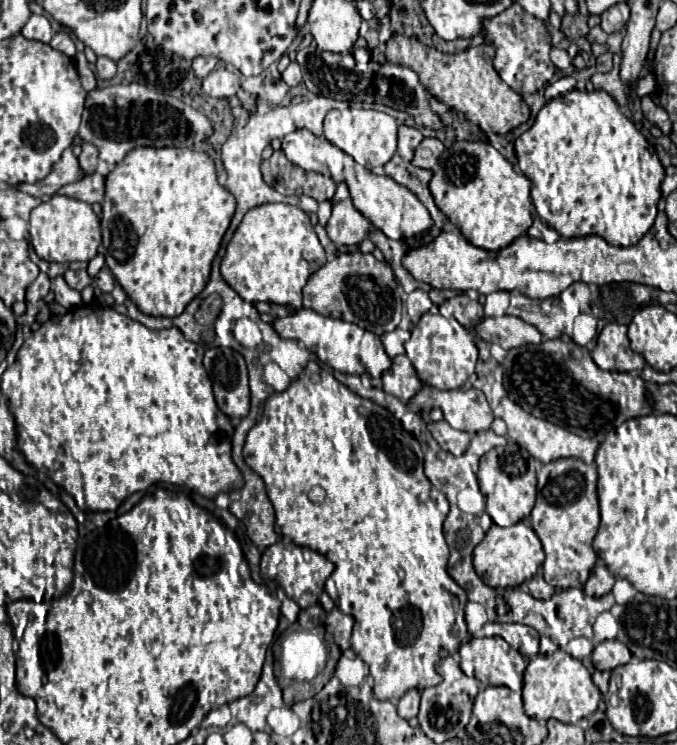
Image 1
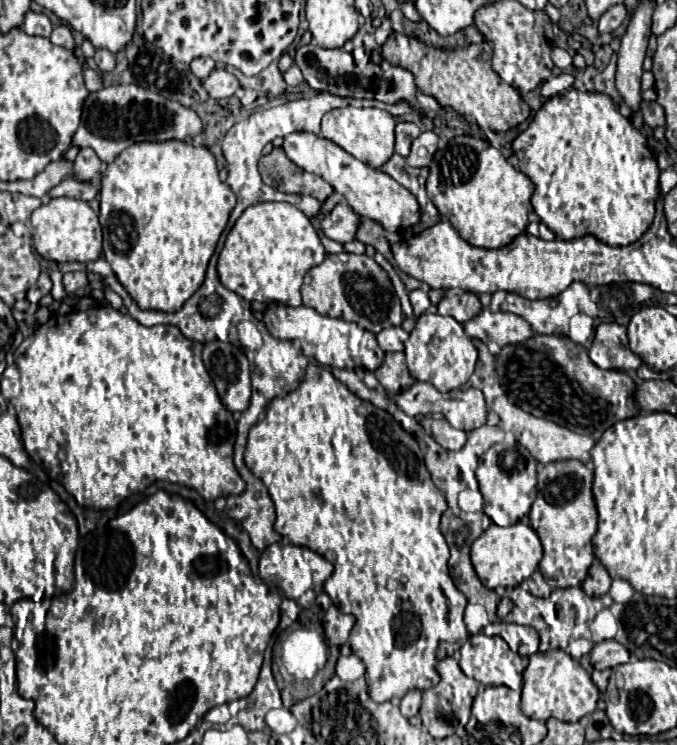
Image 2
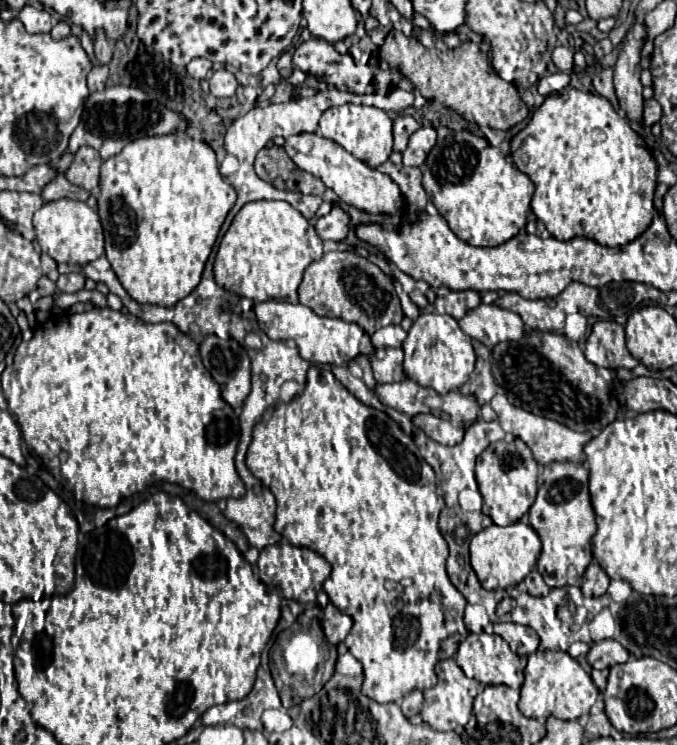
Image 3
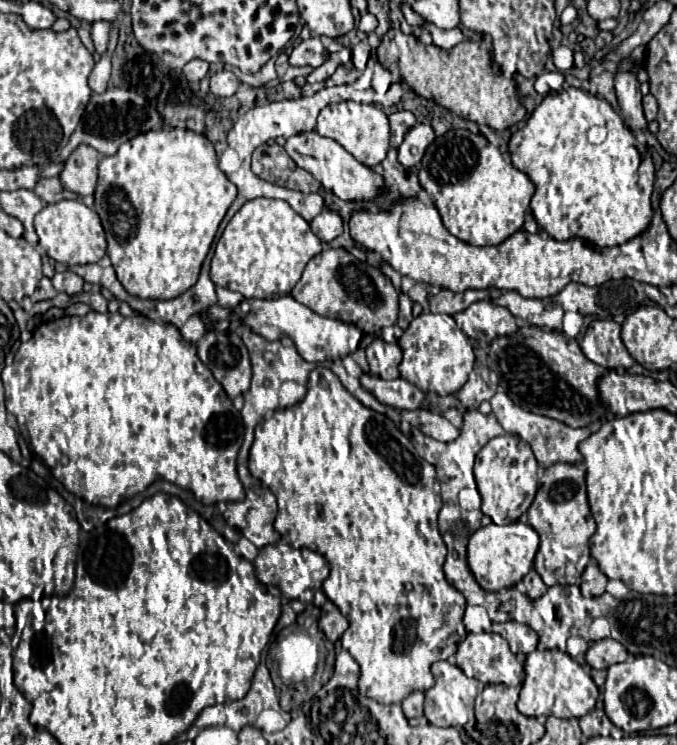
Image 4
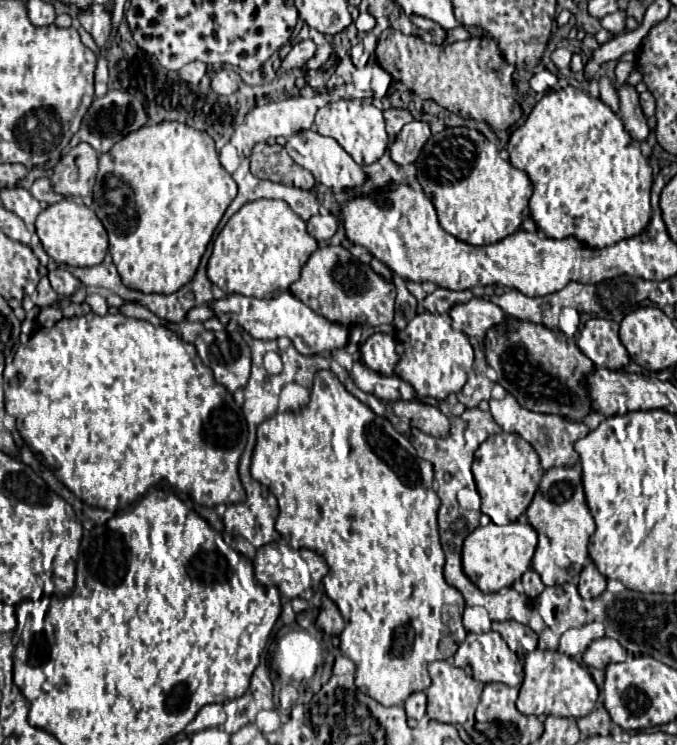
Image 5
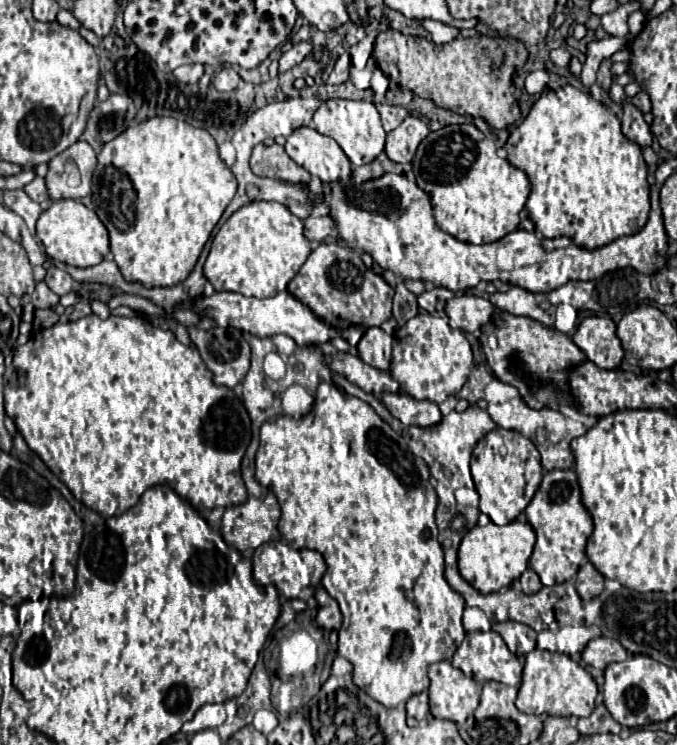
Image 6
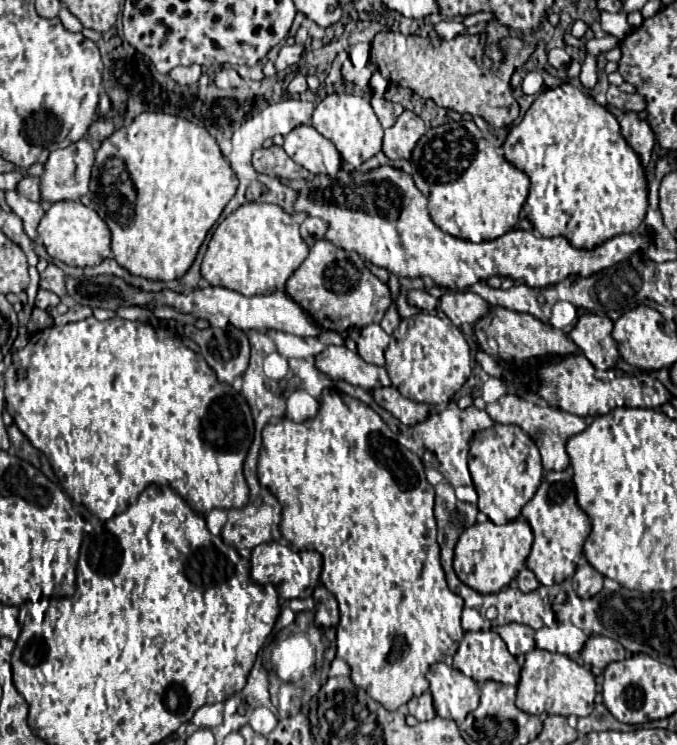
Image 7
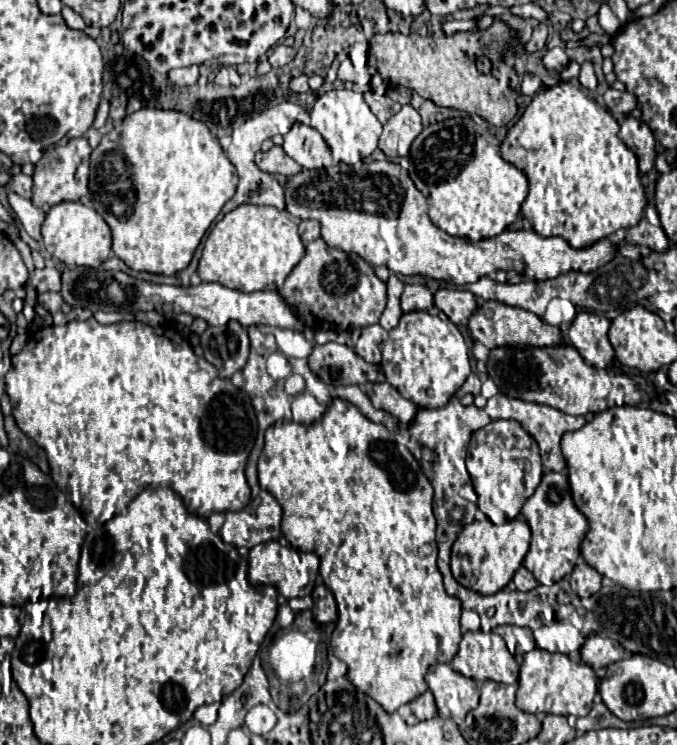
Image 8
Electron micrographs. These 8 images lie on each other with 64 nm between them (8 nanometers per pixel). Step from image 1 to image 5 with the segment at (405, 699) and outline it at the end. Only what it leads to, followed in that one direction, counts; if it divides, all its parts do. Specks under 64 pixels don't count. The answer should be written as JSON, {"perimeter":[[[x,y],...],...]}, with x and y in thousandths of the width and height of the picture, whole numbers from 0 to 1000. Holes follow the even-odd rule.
{"perimeter":[[[612,929],[600,942],[597,942],[603,964],[626,964],[629,961],[629,929]]]}

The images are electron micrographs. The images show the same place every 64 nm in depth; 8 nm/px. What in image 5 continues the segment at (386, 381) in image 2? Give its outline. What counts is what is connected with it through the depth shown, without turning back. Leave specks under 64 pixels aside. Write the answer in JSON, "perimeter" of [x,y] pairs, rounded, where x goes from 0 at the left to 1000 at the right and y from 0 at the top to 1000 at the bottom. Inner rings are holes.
{"perimeter":[[[564,446],[549,448],[541,459],[532,462],[532,475],[535,475],[535,483],[544,494],[549,494],[567,505],[582,502],[588,475],[582,470],[582,454],[579,451],[564,448]]]}

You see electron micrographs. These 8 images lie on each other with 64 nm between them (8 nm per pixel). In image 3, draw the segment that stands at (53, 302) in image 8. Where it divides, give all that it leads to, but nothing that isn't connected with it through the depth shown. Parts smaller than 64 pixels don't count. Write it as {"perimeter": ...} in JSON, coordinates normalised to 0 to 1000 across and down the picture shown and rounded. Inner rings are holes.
{"perimeter":[[[62,370],[53,389],[43,395],[43,401],[46,405],[53,405],[62,397],[80,397],[80,392],[83,392],[83,381],[77,376],[71,376],[68,370]]]}

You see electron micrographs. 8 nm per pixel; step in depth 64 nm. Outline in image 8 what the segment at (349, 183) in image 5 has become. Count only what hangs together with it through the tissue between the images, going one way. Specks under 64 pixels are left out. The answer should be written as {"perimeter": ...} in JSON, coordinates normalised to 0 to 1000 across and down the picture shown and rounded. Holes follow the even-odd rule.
{"perimeter":[[[434,166],[419,183],[417,199],[428,212],[434,212],[446,226],[484,226],[490,220],[487,201],[476,183],[452,166]]]}

